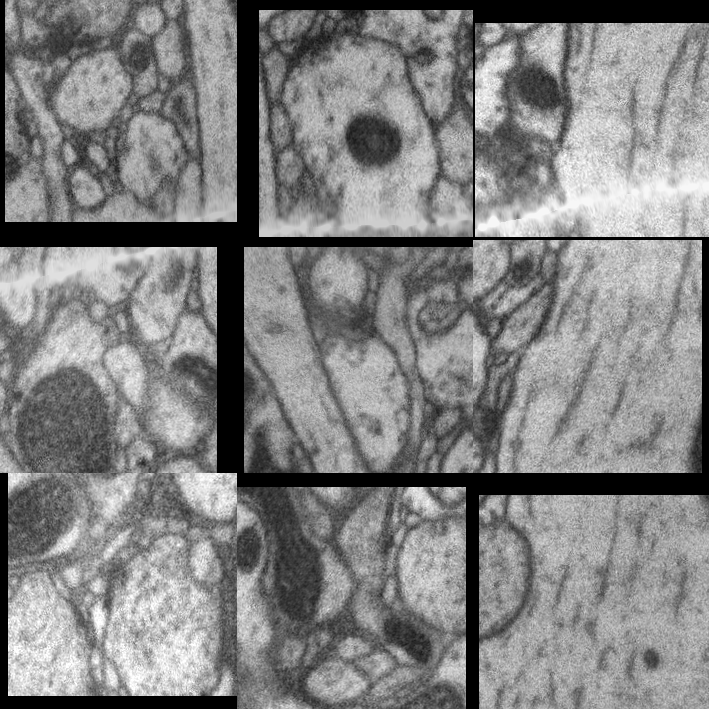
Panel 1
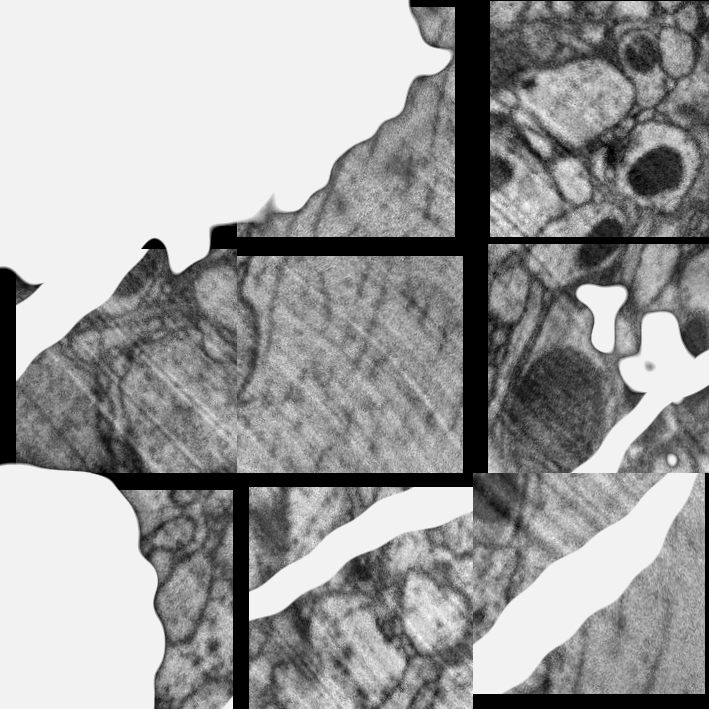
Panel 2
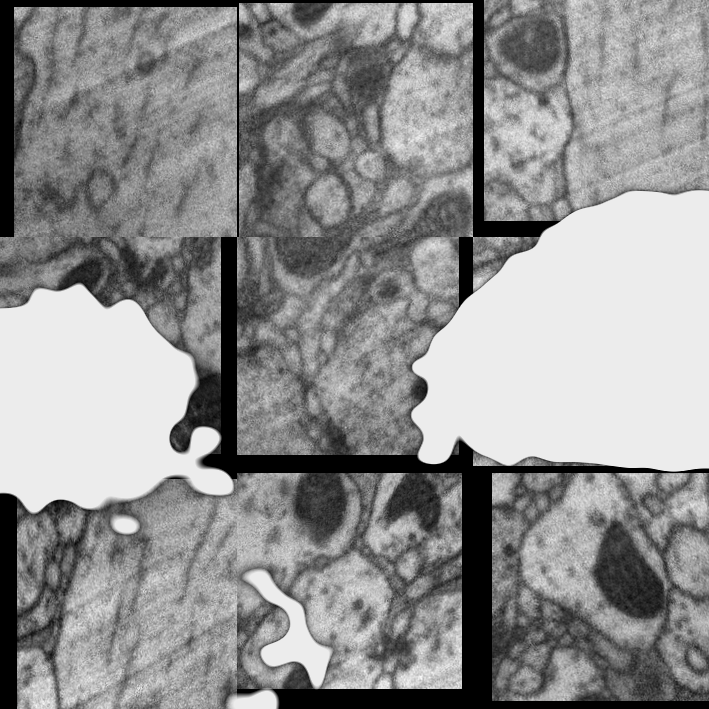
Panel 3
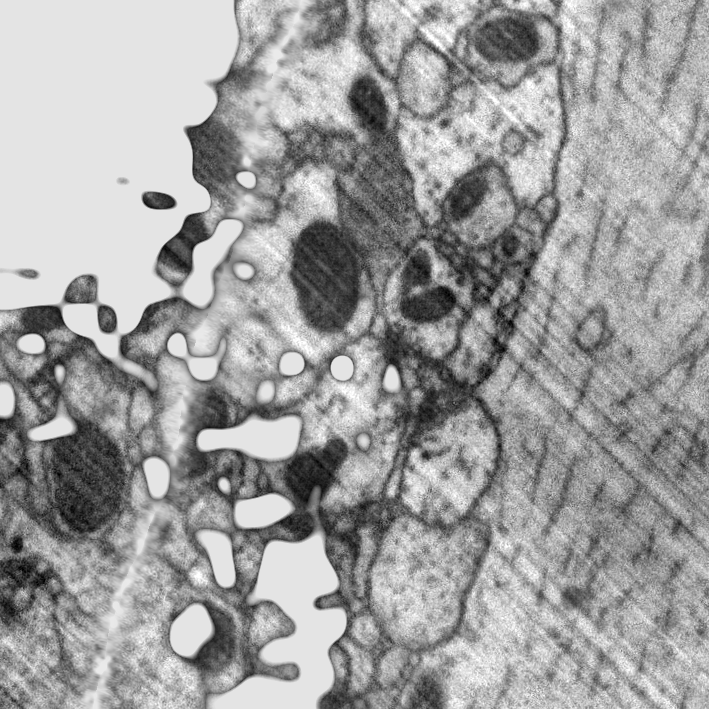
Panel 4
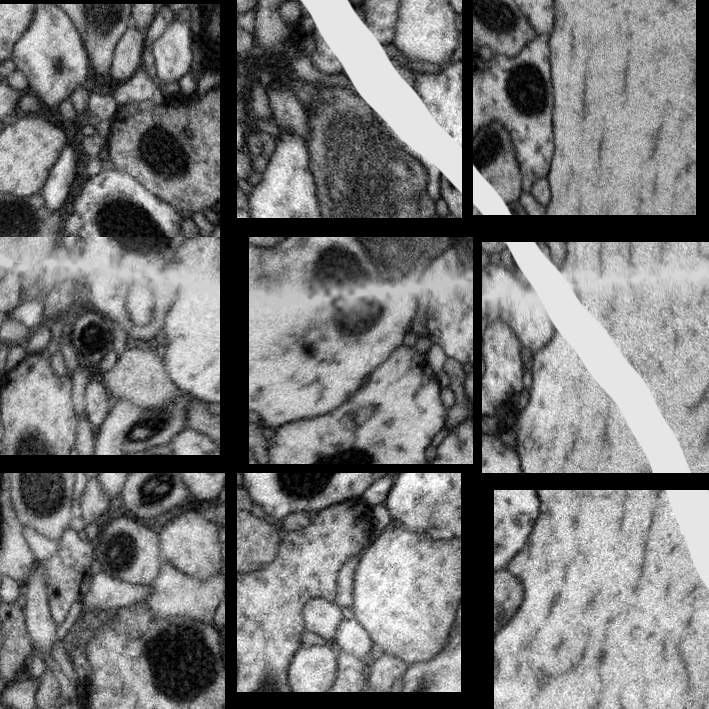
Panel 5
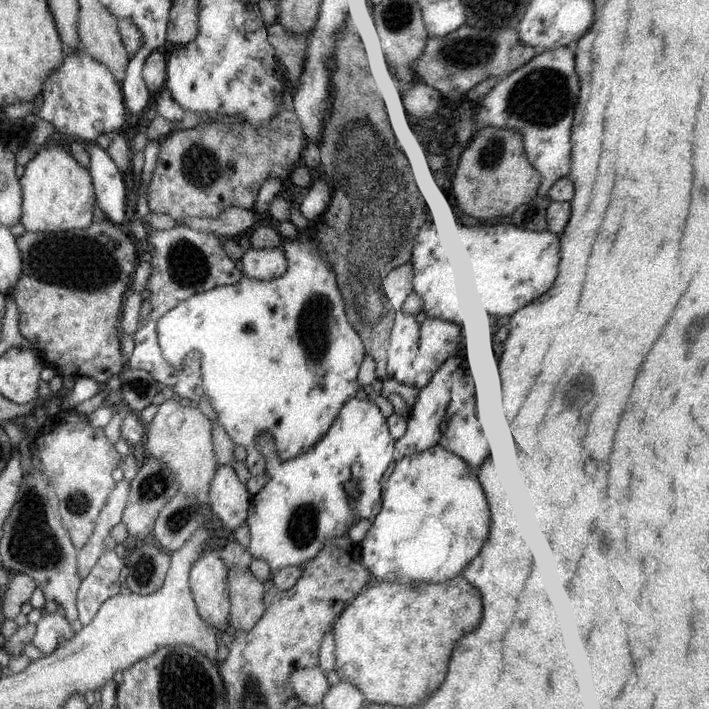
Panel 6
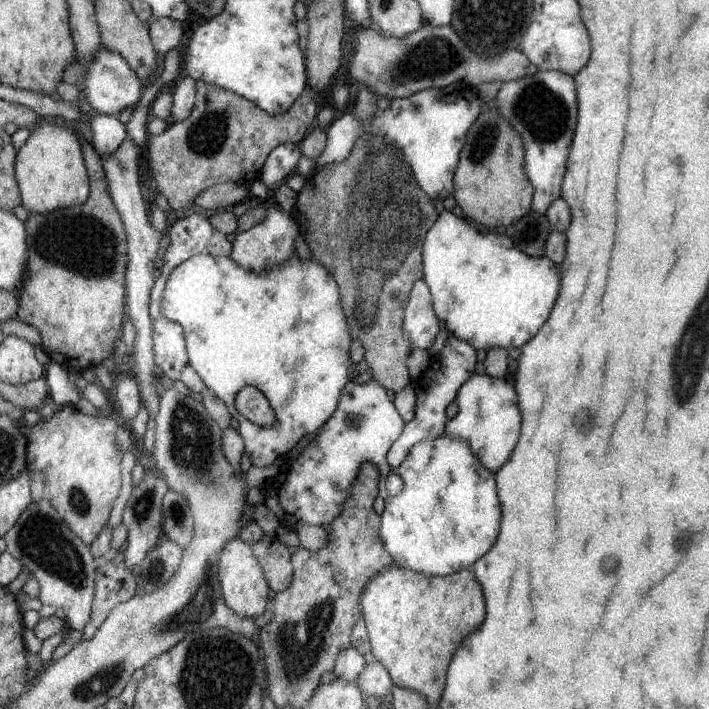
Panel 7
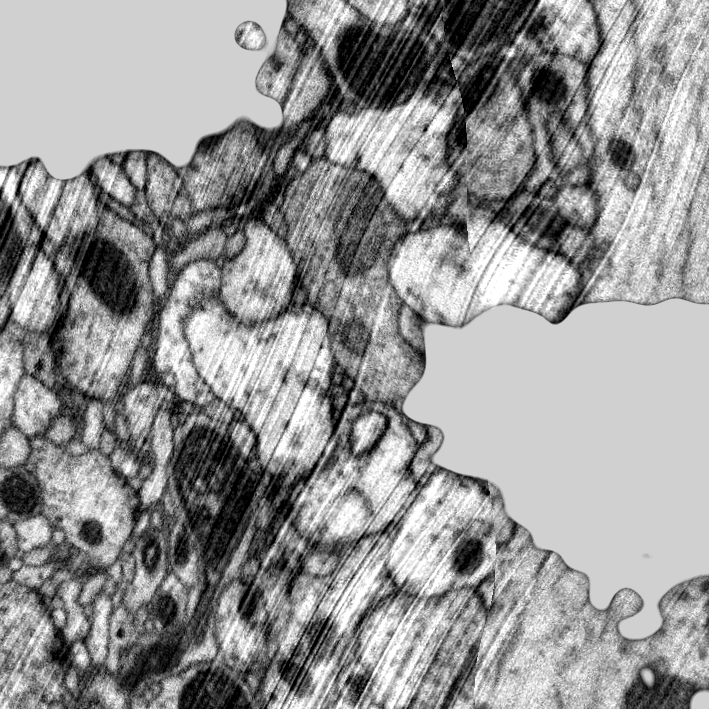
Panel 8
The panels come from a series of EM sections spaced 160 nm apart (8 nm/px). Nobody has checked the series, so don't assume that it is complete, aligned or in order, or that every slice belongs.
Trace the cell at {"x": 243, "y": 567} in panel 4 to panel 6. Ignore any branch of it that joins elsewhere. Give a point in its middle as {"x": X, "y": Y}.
{"x": 125, "y": 627}

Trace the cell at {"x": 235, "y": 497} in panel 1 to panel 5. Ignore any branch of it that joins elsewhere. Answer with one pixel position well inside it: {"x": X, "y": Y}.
{"x": 191, "y": 546}

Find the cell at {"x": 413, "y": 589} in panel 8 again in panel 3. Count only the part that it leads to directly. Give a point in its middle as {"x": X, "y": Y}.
{"x": 439, "y": 653}

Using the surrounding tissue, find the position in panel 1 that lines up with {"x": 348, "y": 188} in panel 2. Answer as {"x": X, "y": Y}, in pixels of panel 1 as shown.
{"x": 585, "y": 406}

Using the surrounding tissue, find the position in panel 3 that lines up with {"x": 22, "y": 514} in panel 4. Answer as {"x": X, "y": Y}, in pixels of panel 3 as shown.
{"x": 242, "y": 258}

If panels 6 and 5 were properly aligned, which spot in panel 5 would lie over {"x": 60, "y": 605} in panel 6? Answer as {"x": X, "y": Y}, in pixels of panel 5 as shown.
{"x": 31, "y": 615}

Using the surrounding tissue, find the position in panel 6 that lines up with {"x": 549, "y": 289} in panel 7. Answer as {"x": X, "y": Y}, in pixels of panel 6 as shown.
{"x": 558, "y": 261}

